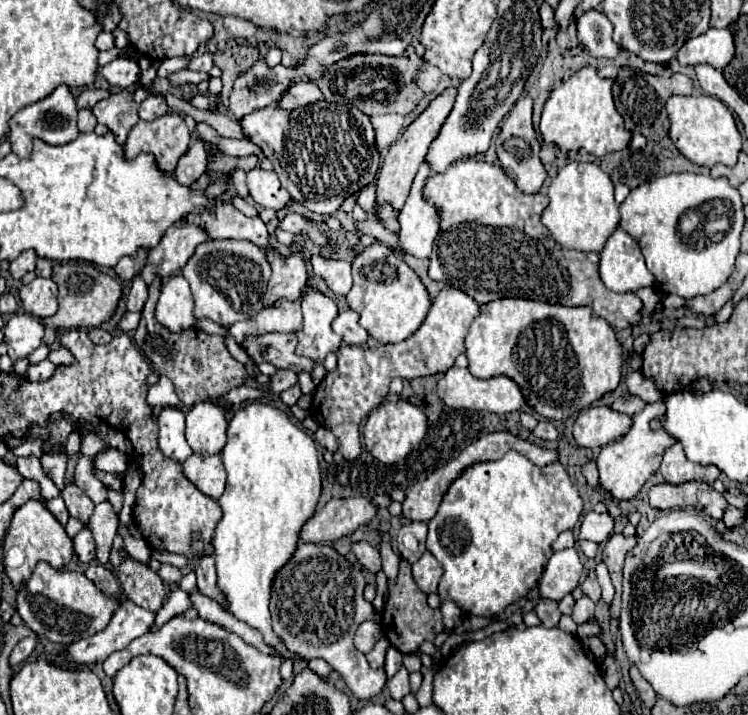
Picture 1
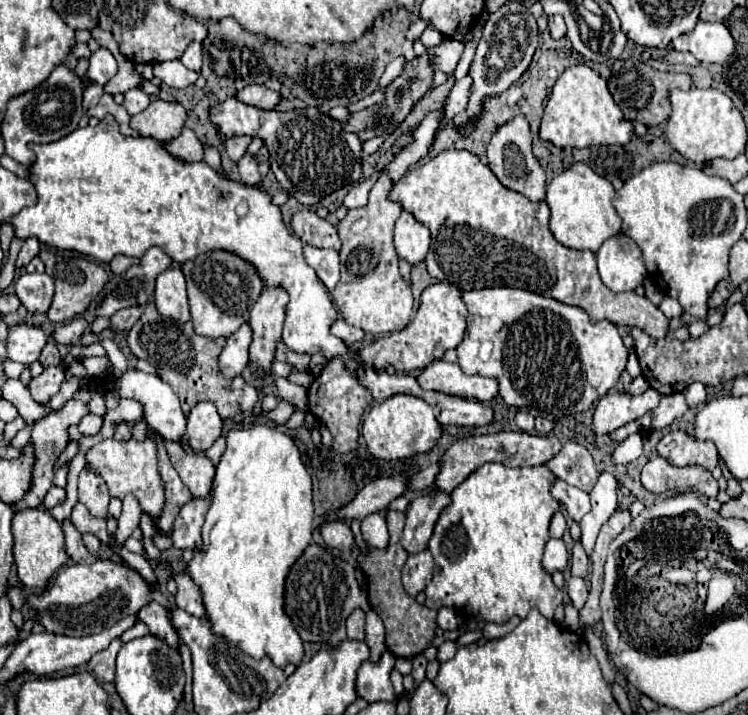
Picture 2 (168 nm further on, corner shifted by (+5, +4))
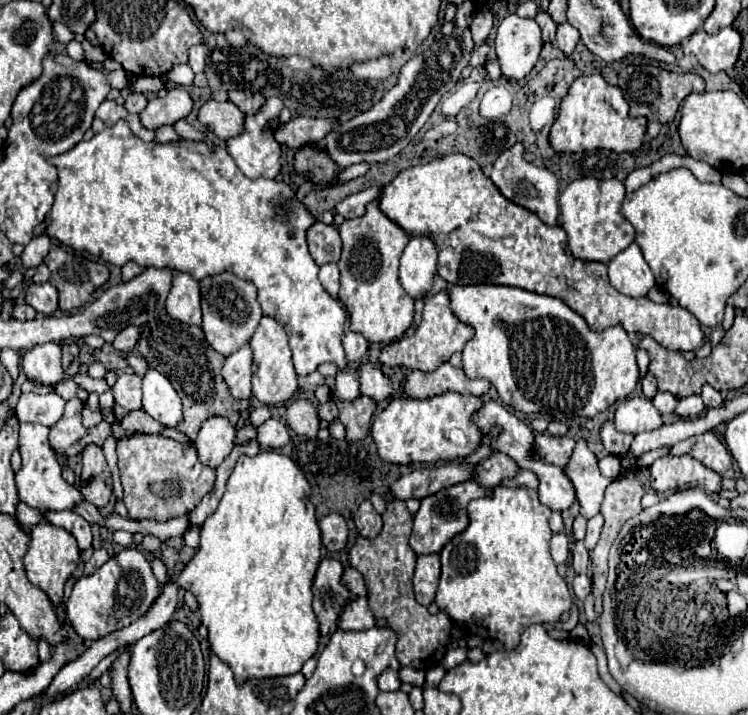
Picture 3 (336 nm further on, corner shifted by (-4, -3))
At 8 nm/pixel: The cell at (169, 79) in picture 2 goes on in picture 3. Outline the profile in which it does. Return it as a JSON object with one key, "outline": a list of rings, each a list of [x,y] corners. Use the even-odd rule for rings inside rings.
{"outline":[[[178,64],[176,68],[172,68],[168,72],[168,82],[176,84],[176,86],[192,86],[194,80],[194,72],[192,68],[188,68],[188,64]]]}

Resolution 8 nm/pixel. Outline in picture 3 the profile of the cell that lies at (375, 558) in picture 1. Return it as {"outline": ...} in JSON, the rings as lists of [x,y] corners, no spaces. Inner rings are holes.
{"outline":[[[328,514],[320,522],[322,530],[322,544],[330,552],[340,552],[348,544],[348,526],[340,514]]]}

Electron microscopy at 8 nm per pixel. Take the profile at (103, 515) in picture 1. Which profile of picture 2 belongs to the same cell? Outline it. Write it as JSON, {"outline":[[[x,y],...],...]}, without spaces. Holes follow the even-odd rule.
{"outline":[[[85,465],[79,473],[79,501],[89,509],[95,517],[107,517],[107,505],[109,505],[109,491],[103,481],[103,477],[91,467]]]}

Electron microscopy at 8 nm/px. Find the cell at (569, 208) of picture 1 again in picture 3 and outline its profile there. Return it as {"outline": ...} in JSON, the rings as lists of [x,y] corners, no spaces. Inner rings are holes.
{"outline":[[[580,178],[566,186],[560,194],[560,220],[558,224],[568,234],[568,248],[572,256],[580,260],[598,260],[608,262],[618,252],[628,248],[634,242],[632,224],[620,214],[620,206],[624,200],[624,184],[616,178],[612,180],[596,180],[596,178]]]}

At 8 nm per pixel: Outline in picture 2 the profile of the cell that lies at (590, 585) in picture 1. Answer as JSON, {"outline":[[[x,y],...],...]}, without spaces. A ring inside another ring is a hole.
{"outline":[[[575,541],[571,555],[571,573],[577,577],[587,577],[587,571],[589,571],[589,557],[585,555],[585,549],[579,545],[579,541]]]}

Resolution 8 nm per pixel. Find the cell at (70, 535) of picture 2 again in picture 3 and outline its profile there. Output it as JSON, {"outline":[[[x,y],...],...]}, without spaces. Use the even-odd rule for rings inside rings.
{"outline":[[[62,510],[62,512],[46,512],[46,520],[48,520],[50,524],[54,524],[54,526],[60,526],[60,528],[68,530],[68,532],[76,538],[78,548],[80,548],[82,552],[88,550],[88,548],[92,548],[90,524],[88,524],[82,516],[70,512],[70,510]]]}

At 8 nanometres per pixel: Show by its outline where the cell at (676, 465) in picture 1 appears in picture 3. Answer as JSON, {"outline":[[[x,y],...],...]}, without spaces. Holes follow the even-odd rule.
{"outline":[[[704,432],[704,434],[682,440],[682,442],[674,444],[668,454],[672,454],[672,456],[690,454],[698,462],[702,462],[706,468],[718,472],[720,476],[728,468],[732,468],[732,456],[730,456],[728,448],[712,432]]]}

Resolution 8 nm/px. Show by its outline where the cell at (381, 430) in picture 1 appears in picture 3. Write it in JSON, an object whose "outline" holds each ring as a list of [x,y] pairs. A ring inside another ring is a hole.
{"outline":[[[442,394],[428,400],[394,398],[372,422],[372,438],[378,454],[384,462],[412,464],[412,462],[446,462],[454,458],[466,458],[480,446],[480,430],[470,422],[470,416],[482,406],[478,396]],[[470,432],[470,444],[468,444]],[[470,446],[470,448],[468,448]]]}

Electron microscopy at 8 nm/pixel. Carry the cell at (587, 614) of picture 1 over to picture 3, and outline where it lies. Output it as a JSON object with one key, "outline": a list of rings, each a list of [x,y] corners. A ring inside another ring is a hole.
{"outline":[[[580,574],[580,576],[574,578],[572,590],[574,590],[574,594],[576,594],[576,598],[578,598],[580,602],[584,602],[586,596],[590,594],[590,586],[592,586],[592,582],[590,582],[590,578],[588,578],[586,574]]]}

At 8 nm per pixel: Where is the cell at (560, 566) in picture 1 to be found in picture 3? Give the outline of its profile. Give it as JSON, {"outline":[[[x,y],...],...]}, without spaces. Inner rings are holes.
{"outline":[[[554,534],[550,540],[550,552],[556,564],[566,564],[568,560],[568,538],[566,534]]]}

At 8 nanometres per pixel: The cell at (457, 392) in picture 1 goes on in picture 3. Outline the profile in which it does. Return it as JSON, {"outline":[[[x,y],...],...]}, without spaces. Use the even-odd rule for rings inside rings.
{"outline":[[[448,362],[442,364],[434,372],[420,372],[414,370],[408,374],[404,382],[404,392],[412,398],[432,398],[444,392],[456,394],[470,394],[470,396],[484,396],[490,390],[488,380],[470,380],[466,378],[462,368],[454,368]]]}

